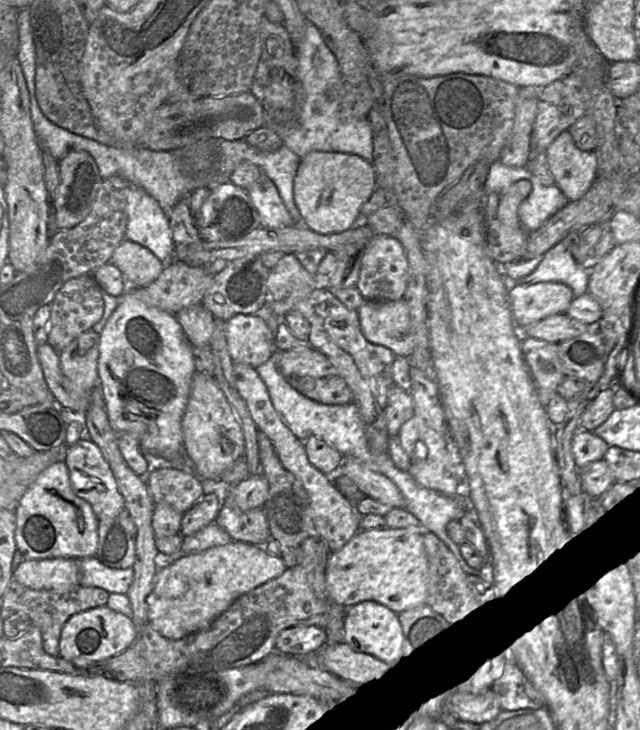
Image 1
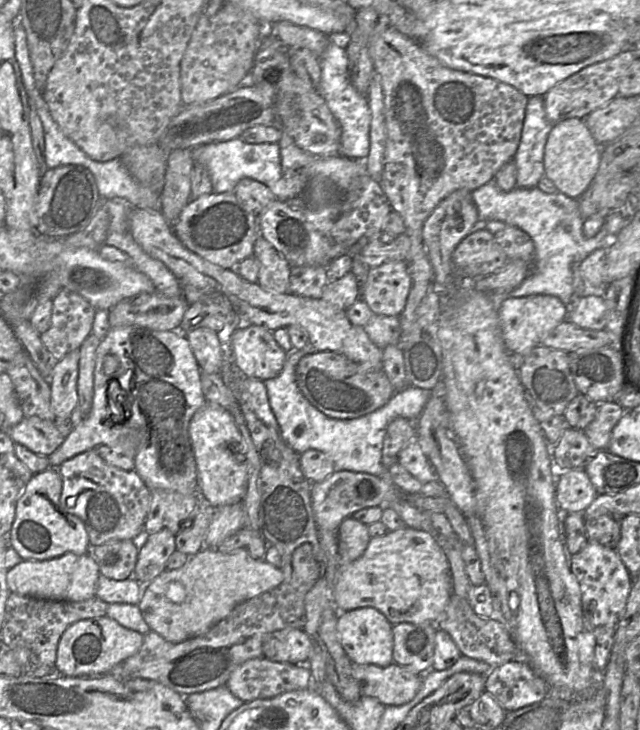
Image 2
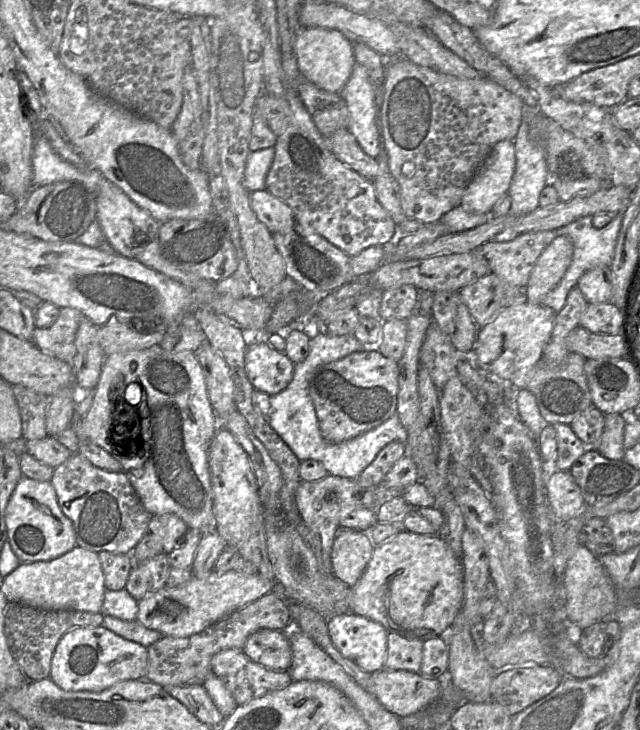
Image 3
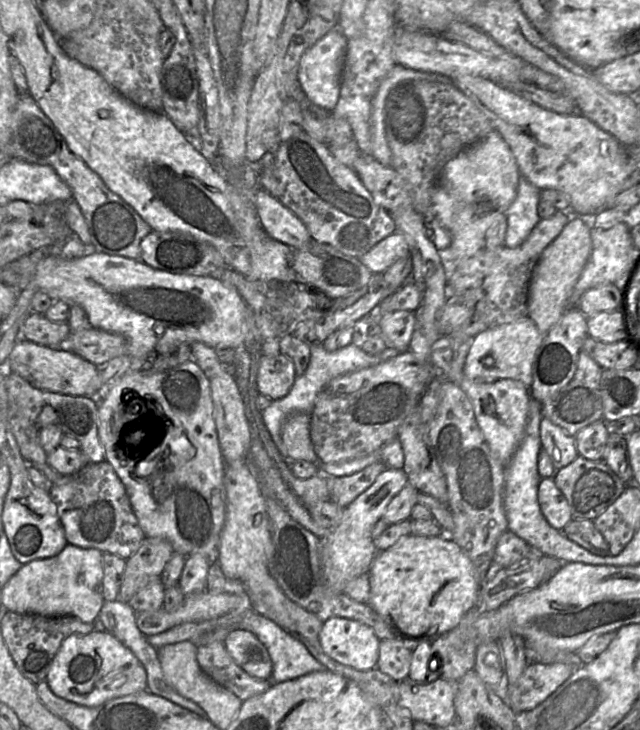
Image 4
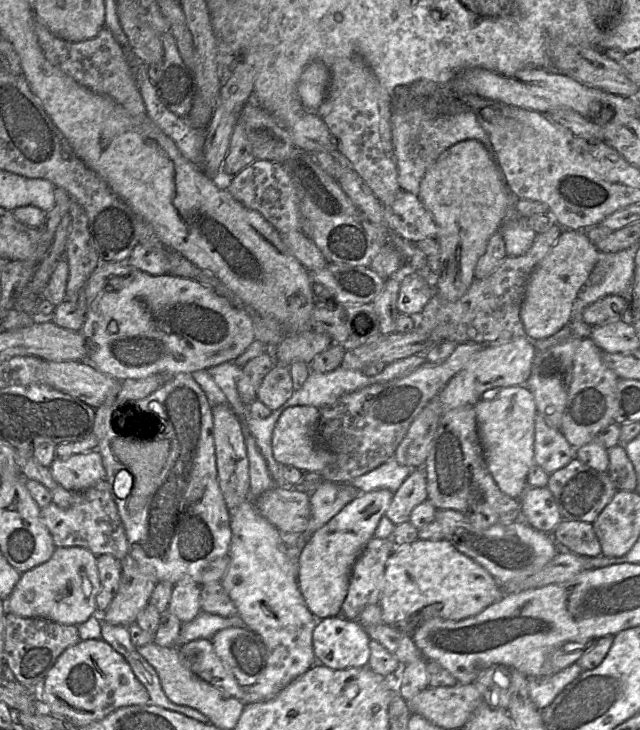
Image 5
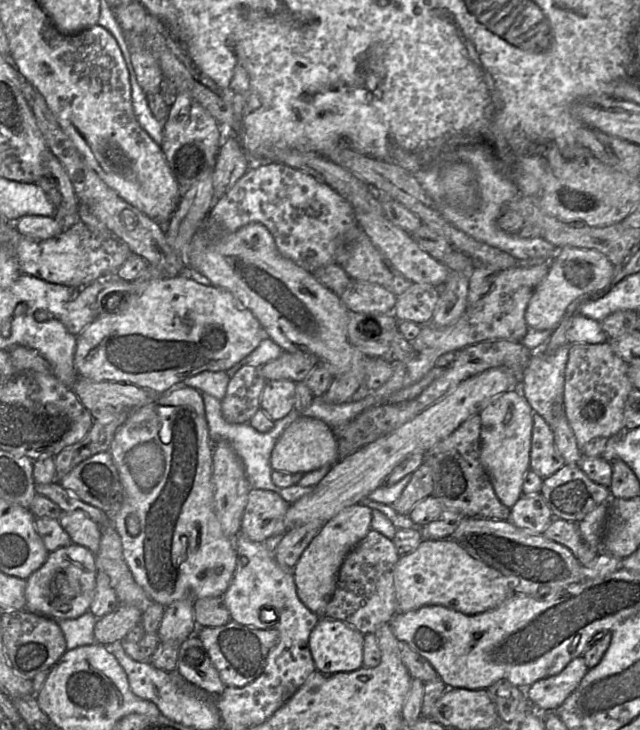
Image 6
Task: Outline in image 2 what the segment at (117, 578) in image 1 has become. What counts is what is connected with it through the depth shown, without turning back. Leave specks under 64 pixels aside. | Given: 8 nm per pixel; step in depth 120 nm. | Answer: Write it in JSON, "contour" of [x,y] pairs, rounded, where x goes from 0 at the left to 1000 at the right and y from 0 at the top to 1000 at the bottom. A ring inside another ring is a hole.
{"contour":[[[156,785],[150,816],[167,827],[197,826],[216,829],[220,821],[222,801],[209,792],[177,795]]]}

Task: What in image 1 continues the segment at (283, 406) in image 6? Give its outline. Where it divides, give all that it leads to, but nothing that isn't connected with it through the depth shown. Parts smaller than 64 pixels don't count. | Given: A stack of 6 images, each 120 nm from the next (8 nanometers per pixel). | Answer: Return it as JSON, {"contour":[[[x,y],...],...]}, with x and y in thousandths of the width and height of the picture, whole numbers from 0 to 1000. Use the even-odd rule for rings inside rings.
{"contour":[[[370,430],[353,441],[358,485],[366,496],[400,504],[417,496],[431,479],[430,458],[402,430]]]}

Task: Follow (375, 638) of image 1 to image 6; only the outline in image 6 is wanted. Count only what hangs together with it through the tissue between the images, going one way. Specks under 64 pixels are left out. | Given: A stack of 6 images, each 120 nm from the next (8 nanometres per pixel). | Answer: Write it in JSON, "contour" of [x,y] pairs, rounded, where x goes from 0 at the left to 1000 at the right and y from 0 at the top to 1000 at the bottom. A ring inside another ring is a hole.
{"contour":[[[502,847],[483,871],[494,919],[520,925],[567,914],[569,871],[536,851]]]}

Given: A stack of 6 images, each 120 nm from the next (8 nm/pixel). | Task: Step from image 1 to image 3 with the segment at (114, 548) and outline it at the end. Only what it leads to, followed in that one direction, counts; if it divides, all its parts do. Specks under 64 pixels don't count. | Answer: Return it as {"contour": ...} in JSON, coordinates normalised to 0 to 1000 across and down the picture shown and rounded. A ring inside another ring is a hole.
{"contour":[[[155,756],[166,808],[184,810],[195,807],[203,784],[209,775],[205,758],[188,759]]]}

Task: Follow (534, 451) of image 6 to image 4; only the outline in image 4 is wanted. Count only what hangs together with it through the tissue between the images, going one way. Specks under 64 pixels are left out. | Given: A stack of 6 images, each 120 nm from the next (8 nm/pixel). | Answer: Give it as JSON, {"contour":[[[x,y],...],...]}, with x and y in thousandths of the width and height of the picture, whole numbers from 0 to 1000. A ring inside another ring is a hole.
{"contour":[[[847,571],[844,579],[844,607],[869,645],[891,636],[903,625],[898,599],[888,596],[852,571]]]}

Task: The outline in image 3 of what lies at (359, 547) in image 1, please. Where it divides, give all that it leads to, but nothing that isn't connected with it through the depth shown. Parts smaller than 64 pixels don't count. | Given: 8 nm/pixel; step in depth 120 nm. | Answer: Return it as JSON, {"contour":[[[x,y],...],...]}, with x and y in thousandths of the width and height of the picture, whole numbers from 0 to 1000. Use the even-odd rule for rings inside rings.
{"contour":[[[627,725],[605,741],[584,749],[575,775],[559,797],[545,807],[547,837],[600,858],[608,867],[634,875],[667,878],[698,873],[720,836],[725,819],[725,782],[717,764],[683,733],[659,733]]]}

